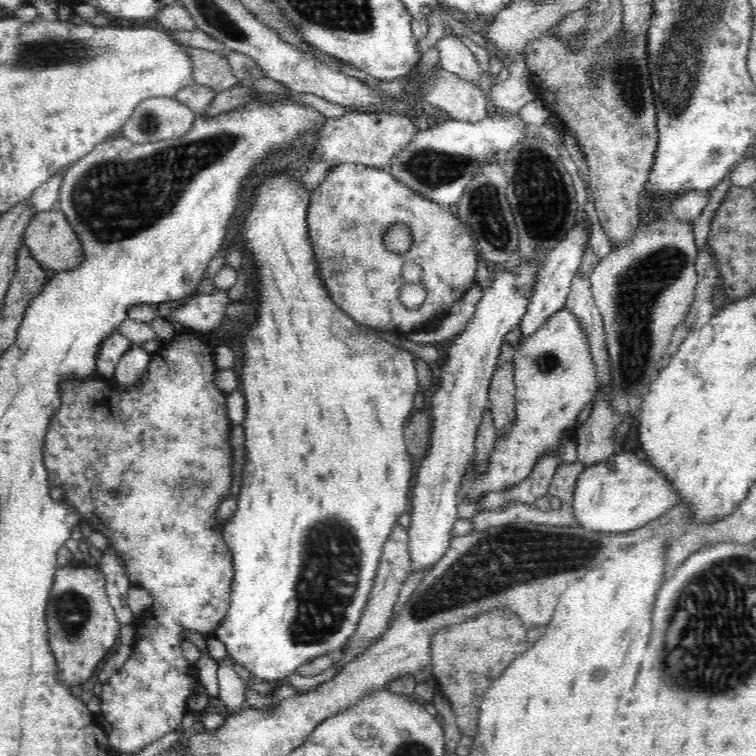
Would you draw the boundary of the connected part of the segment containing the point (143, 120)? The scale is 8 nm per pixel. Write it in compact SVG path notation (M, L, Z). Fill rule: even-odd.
M175 97L147 98L135 108L119 135L136 144L180 138L191 130L195 118L196 113Z

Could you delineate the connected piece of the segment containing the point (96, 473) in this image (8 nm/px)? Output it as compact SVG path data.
M189 327L174 334L168 342L161 343L158 341L153 347L148 366L146 366L146 370L142 374L144 378L138 378L138 386L132 388L132 390L124 390L127 386L120 386L115 376L103 378L96 372L91 378L83 380L77 374L76 376L68 374L60 382L60 409L52 414L51 422L46 430L43 457L50 488L60 487L63 490L64 502L67 502L68 506L72 506L72 509L80 514L81 522L88 523L94 532L101 532L107 538L108 545L114 548L116 556L122 561L122 566L126 571L126 577L128 577L130 584L144 588L152 598L148 610L138 614L142 617L142 620L138 620L136 625L133 626L135 642L133 643L132 655L126 660L124 666L121 666L119 673L112 676L106 684L103 684L103 692L99 696L102 709L100 715L110 723L111 727L110 731L107 732L110 746L112 746L112 749L122 751L124 754L132 755L152 744L156 744L161 738L174 732L182 724L184 716L189 713L189 700L202 684L196 663L191 664L183 656L182 645L184 642L189 642L186 634L188 632L200 632L205 636L211 635L221 625L231 602L232 553L223 540L221 525L216 520L216 510L220 506L220 500L223 501L231 494L234 457L232 443L230 443L231 431L228 432L228 430L231 430L233 425L228 416L218 416L218 414L226 414L228 401L226 401L226 394L220 392L218 386L214 384L215 374L218 372L218 368L214 364L215 348L216 346L212 345L208 333L197 332L197 330Z

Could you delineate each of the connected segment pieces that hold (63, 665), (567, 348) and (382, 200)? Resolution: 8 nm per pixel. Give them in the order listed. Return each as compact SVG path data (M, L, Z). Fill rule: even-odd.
M59 567L55 572L47 604L46 626L52 655L57 666L57 679L71 690L92 678L98 665L108 658L110 648L120 636L120 626L105 587L105 576L94 567Z
M564 306L547 318L534 334L520 342L513 364L516 383L515 423L506 440L497 438L487 473L482 478L474 479L474 468L467 468L459 490L460 501L520 484L532 472L540 454L560 445L560 436L568 428L574 428L576 418L590 406L599 390L597 368L587 332L579 316L570 311L570 307Z
M342 163L334 165L326 179L312 194L306 214L312 251L320 281L336 307L356 323L378 330L385 336L396 336L421 330L432 318L447 314L455 303L470 289L478 264L478 249L472 234L457 216L446 207L424 198L418 192L400 183L388 171L364 164ZM406 224L412 236L412 246L404 252L394 252L386 246L390 228ZM406 263L421 266L421 281L426 288L426 302L415 310L408 310L398 300L398 291L407 279Z

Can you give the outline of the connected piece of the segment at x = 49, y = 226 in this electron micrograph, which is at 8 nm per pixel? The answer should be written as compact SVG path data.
M60 210L42 211L35 214L29 222L29 226L23 236L23 245L28 247L30 254L44 269L52 270L55 273L64 270L72 270L82 260L81 240L77 238L75 230L66 220L66 215Z

